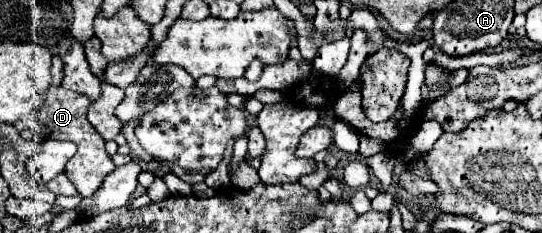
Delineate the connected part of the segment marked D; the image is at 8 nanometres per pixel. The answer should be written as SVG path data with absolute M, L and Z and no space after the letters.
M51 86L45 90L45 104L21 118L23 126L33 130L35 134L39 134L41 138L51 138L51 140L65 138L65 140L71 140L77 144L77 154L71 158L71 162L67 162L65 174L73 182L73 186L77 188L77 192L81 196L93 196L97 192L97 188L103 184L105 176L115 170L113 160L105 152L105 140L87 122L89 106L91 106L91 100L87 96L73 92L73 90L67 90L63 86L59 86L59 88Z

